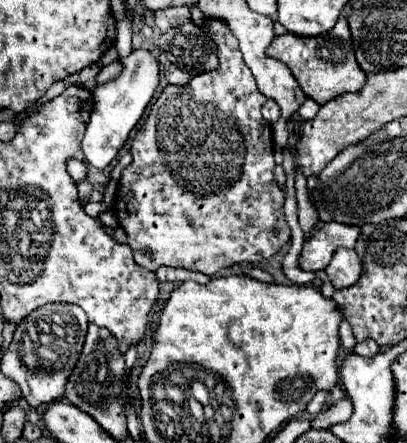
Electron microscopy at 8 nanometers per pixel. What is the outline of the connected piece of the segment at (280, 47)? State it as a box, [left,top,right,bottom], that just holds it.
[267,16,367,104]

